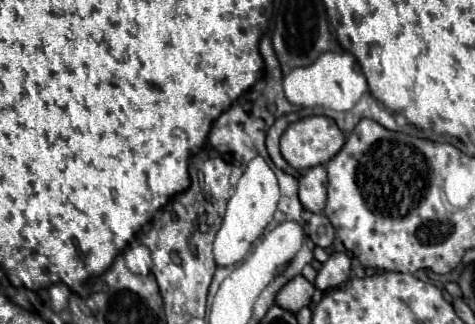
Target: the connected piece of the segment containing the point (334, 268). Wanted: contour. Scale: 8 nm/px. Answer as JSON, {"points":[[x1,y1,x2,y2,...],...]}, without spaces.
{"points":[[331,253,329,261,323,263,323,269,317,273,313,285,319,291,335,289,335,285,343,285,351,271,351,259,343,253]]}

